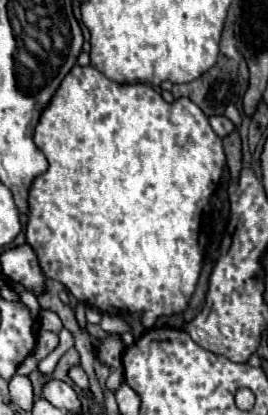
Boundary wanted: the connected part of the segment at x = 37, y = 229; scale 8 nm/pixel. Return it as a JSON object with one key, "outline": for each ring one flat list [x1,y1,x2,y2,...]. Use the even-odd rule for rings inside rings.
{"outline":[[75,66,61,82,49,108,43,112,35,128,35,144,49,160,49,170,35,178,29,192,31,212,29,212,29,224,27,224,27,242,31,244,31,248,35,250,39,258,41,272,47,278,59,280,85,306,97,308,105,314,139,312,141,324,145,328,151,328,159,316,185,312,189,298,195,292,201,266,203,266,205,244,207,244,207,232,203,226,205,226,207,216,211,214,209,202,225,166,223,142,209,126,209,120,205,118,201,108,193,104,189,98,179,98,173,104,167,104,163,96,147,84,117,84,117,82,109,82,109,78,105,78,99,70,93,70,93,66,85,66,85,68]]}

